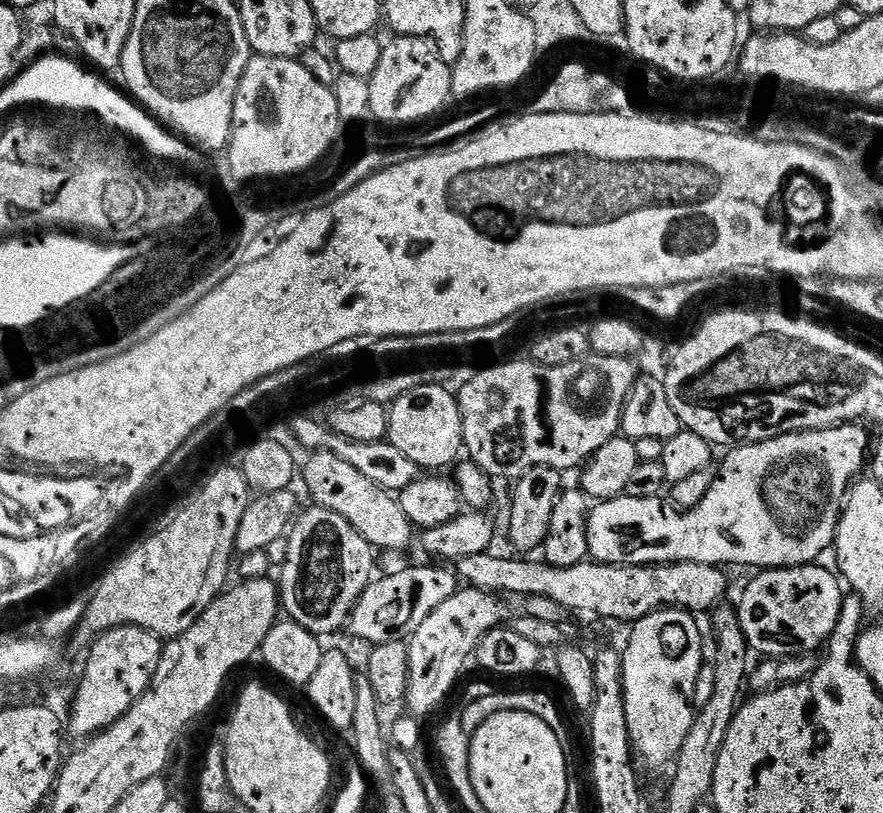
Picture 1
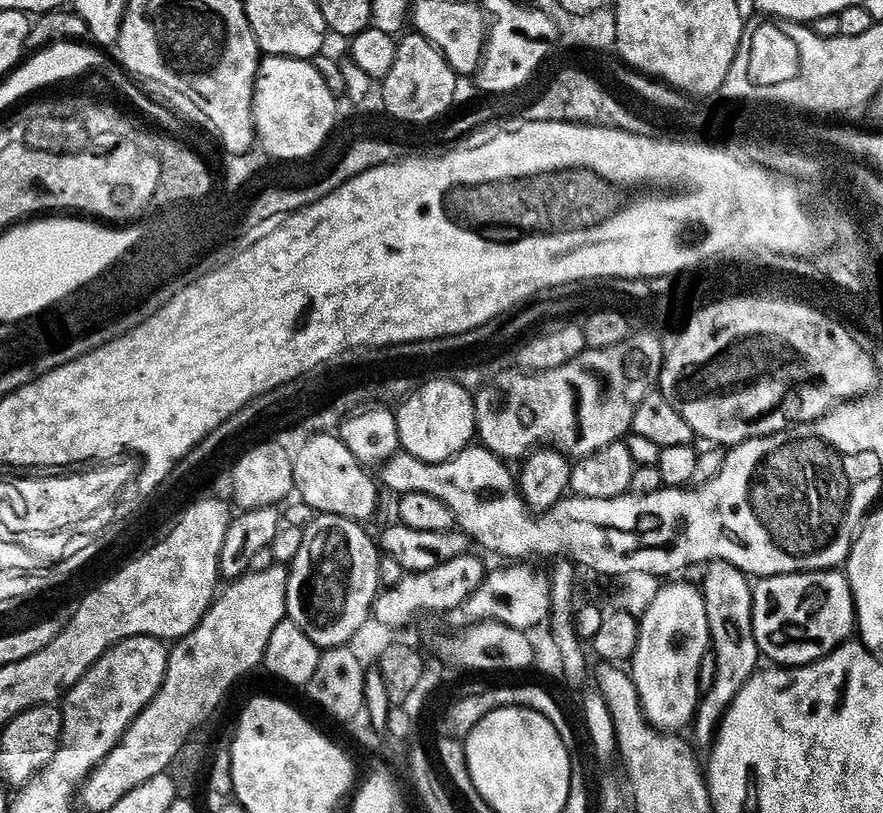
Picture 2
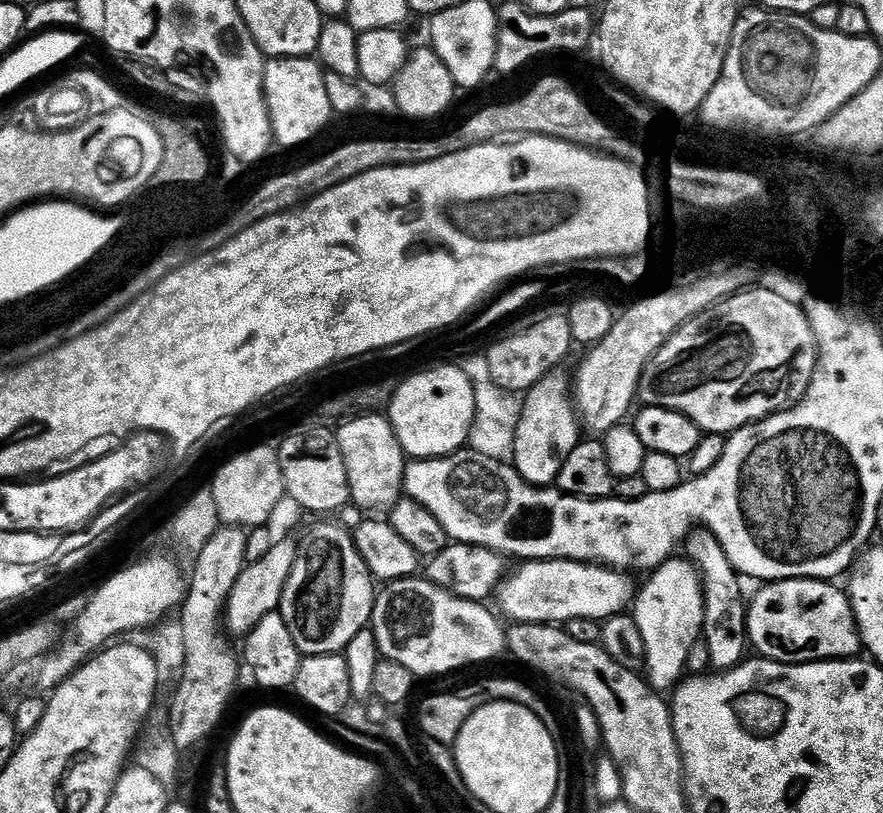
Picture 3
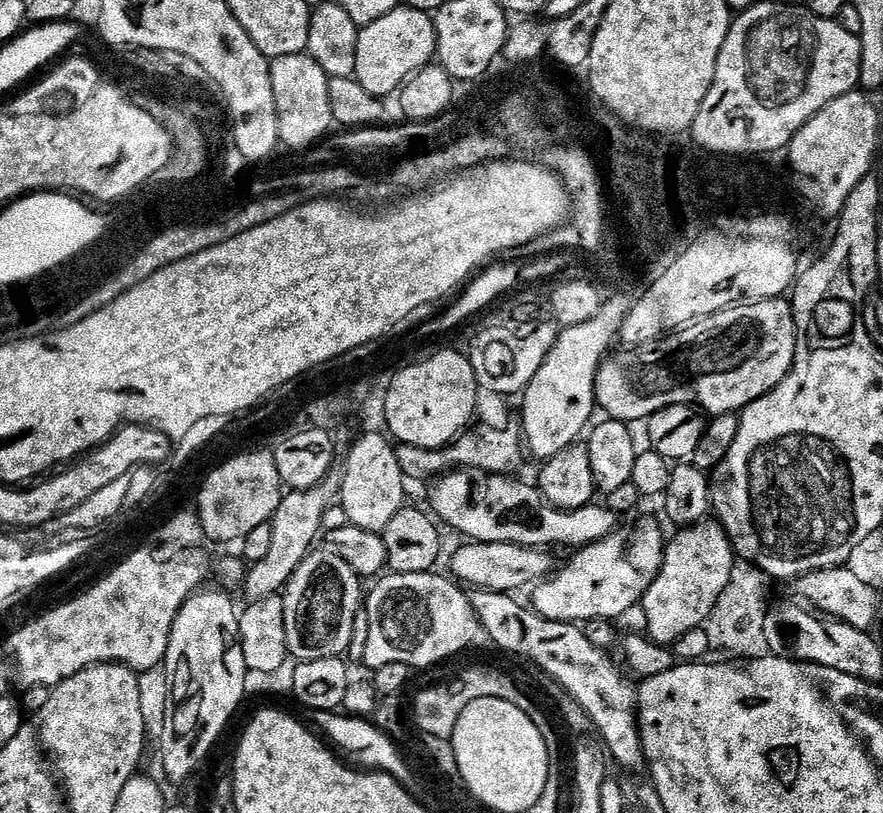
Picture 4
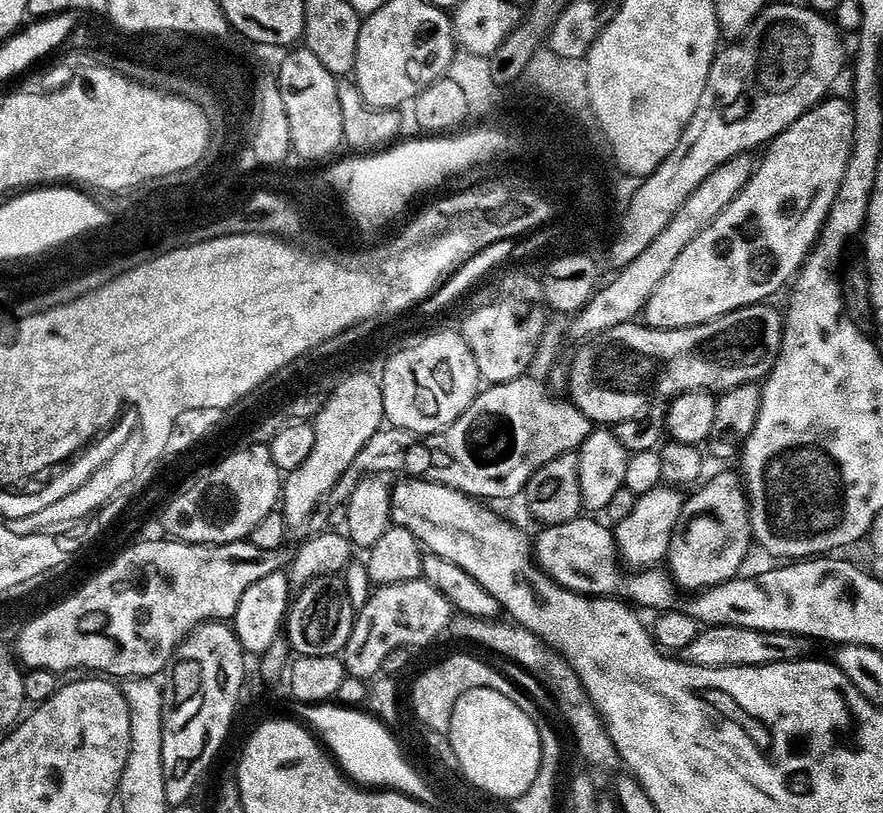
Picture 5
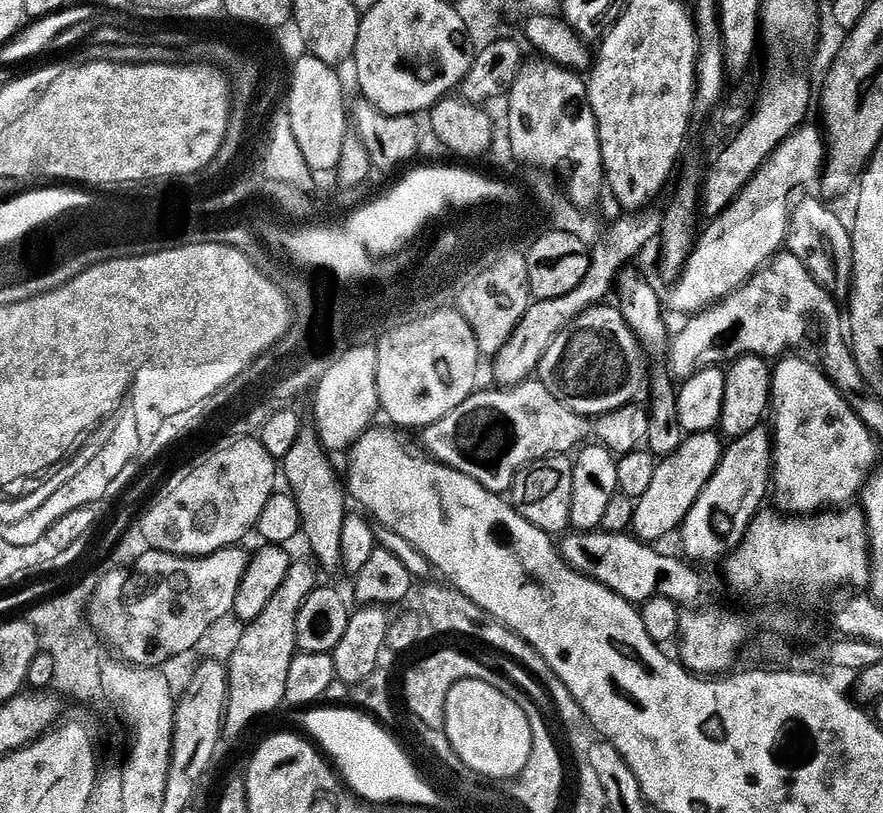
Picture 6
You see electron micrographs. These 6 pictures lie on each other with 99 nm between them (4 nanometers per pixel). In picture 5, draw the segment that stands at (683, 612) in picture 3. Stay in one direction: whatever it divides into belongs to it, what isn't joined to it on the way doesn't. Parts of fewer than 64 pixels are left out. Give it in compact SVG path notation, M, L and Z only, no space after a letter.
M720 472L701 492L687 497L672 535L666 568L677 589L689 588L689 593L696 594L737 579L739 567L753 545L746 485L737 473Z

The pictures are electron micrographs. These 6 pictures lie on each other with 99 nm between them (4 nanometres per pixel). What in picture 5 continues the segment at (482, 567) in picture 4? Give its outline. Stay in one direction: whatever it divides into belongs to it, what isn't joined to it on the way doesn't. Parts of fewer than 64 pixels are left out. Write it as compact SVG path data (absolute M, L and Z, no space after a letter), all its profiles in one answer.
M584 514L580 519L565 524L547 525L544 533L534 540L534 560L538 567L557 586L580 596L619 598L637 609L653 608L656 614L673 611L677 607L678 589L671 575L660 566L629 574L622 563L620 549L616 547L613 529L607 523L599 524L596 520L599 519Z

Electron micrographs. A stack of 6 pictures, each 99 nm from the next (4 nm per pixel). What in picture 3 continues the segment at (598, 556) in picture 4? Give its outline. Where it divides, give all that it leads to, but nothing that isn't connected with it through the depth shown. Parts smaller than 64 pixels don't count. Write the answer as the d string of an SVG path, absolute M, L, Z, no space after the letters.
M534 560L524 562L516 573L509 575L494 593L494 600L500 603L499 611L509 616L509 621L517 624L563 625L574 619L592 619L605 622L612 616L619 616L624 608L633 603L634 587L623 571L602 564L590 564L583 560Z

